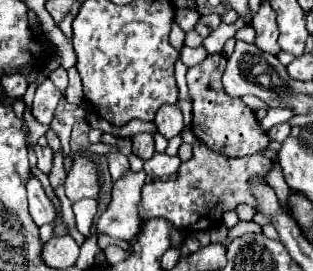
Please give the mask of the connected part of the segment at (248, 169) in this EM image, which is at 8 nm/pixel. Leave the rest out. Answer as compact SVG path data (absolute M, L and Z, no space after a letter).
M194 143L194 157L180 165L180 173L174 181L155 180L142 187L140 217L164 217L176 225L178 231L210 231L218 227L220 217L228 209L236 209L238 203L254 207L254 197L248 187L252 175L266 175L272 161L264 155L252 155L248 159L226 159L220 153L212 153L204 143Z

